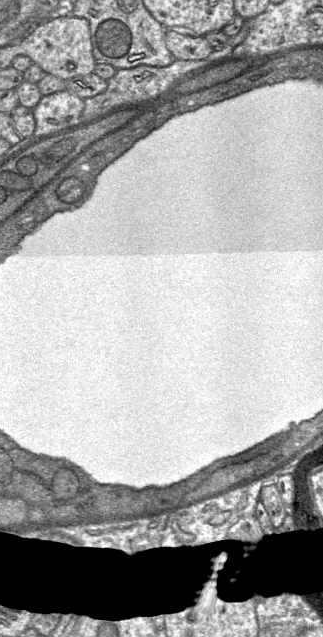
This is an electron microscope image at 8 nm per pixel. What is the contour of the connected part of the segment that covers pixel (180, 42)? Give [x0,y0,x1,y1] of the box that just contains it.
[165,29,214,60]

